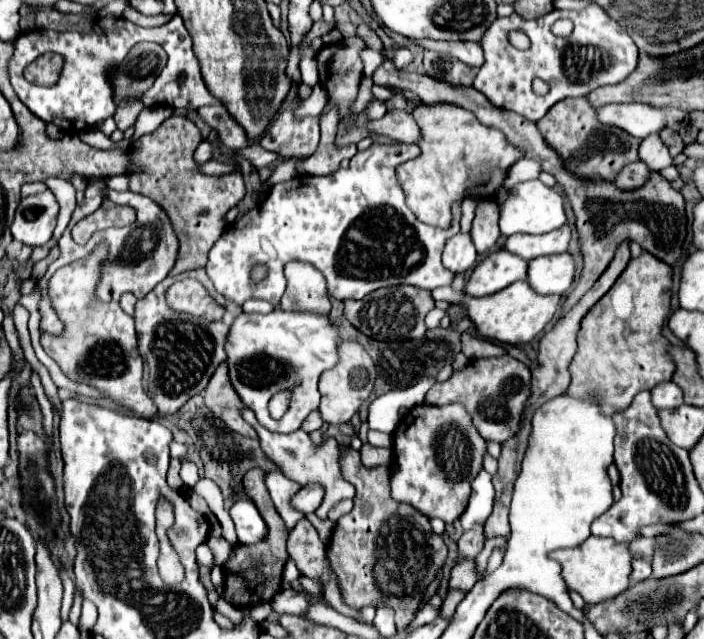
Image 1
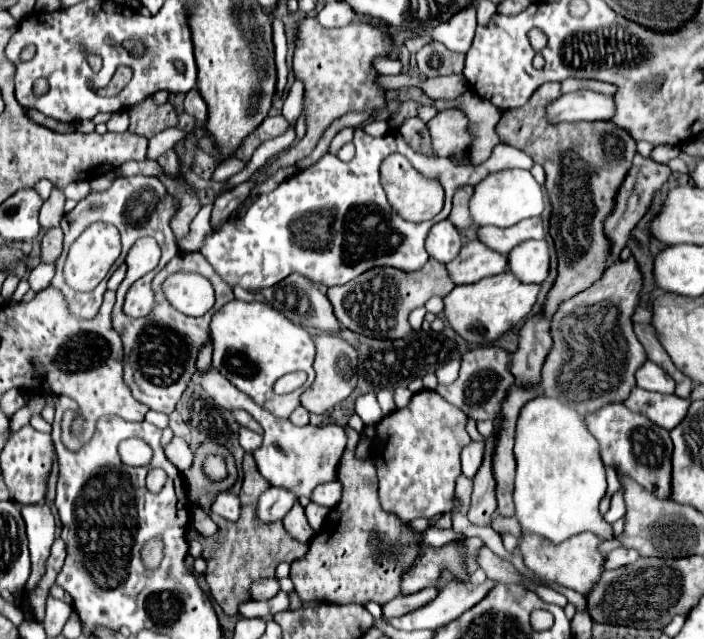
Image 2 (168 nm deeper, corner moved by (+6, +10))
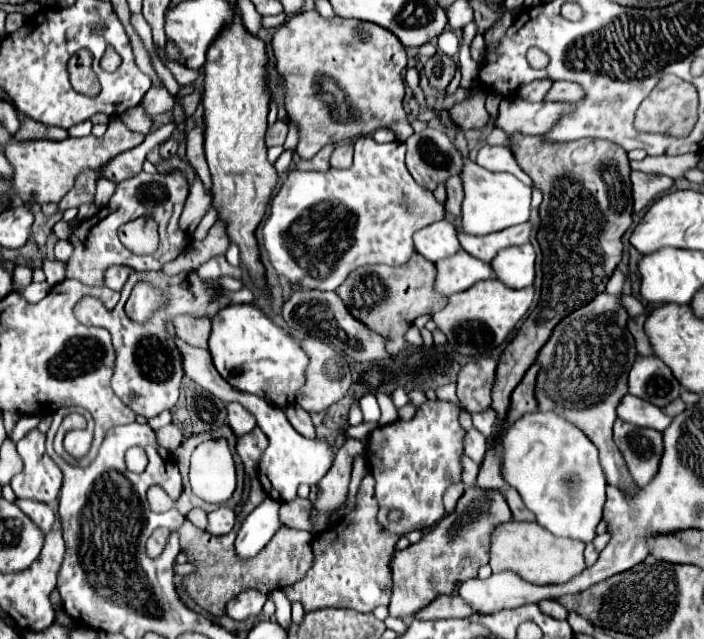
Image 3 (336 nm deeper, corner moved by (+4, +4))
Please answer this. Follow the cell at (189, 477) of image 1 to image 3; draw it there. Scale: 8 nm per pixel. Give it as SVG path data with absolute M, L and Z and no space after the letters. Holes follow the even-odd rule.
M168 424L160 430L156 430L156 438L158 438L158 444L162 448L166 448L168 452L174 452L182 444L182 432L174 424Z

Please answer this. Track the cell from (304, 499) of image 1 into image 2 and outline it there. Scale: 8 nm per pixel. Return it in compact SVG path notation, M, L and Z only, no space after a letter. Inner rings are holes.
M270 486L262 496L260 496L260 502L258 502L258 516L260 520L264 520L266 524L268 522L274 522L274 520L282 520L290 510L292 506L298 502L298 496L286 488L276 488L276 486Z

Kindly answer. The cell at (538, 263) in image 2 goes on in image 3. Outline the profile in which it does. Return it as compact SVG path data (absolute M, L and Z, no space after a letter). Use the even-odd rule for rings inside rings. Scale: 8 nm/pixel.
M532 244L500 250L490 262L496 278L508 288L524 288L534 282L534 248Z

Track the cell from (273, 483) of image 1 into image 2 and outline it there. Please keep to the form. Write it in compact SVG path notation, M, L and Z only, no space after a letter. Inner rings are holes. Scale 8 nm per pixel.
M240 428L240 446L252 454L254 450L258 450L258 446L262 446L262 438L248 428Z

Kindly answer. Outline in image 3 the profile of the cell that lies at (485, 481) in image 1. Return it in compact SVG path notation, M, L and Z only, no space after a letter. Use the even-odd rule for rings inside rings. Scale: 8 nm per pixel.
M470 428L470 430L464 434L464 452L466 452L476 464L482 462L484 454L486 454L486 448L488 448L486 436L480 434L476 428Z

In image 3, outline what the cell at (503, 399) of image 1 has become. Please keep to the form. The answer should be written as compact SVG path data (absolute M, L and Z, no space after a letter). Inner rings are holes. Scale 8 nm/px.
M482 358L468 362L458 374L458 398L468 412L490 408L490 392L496 374L496 360Z

